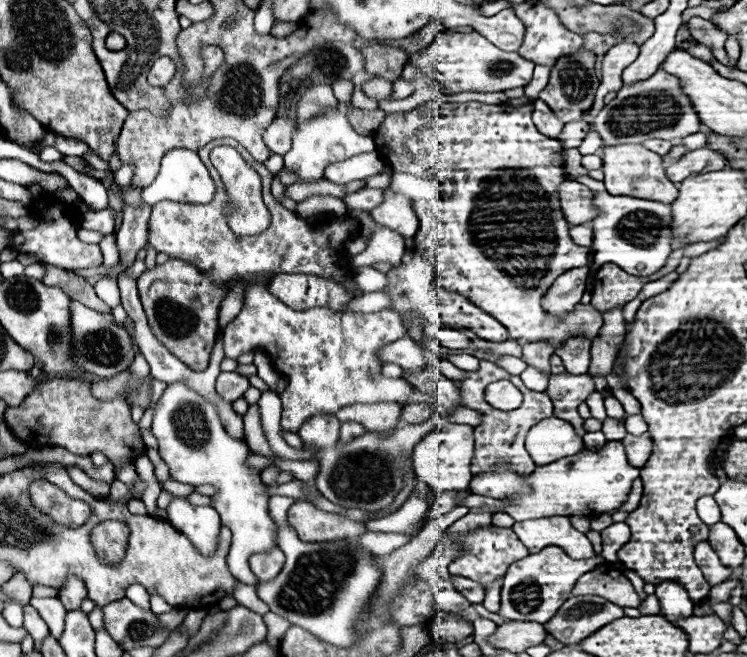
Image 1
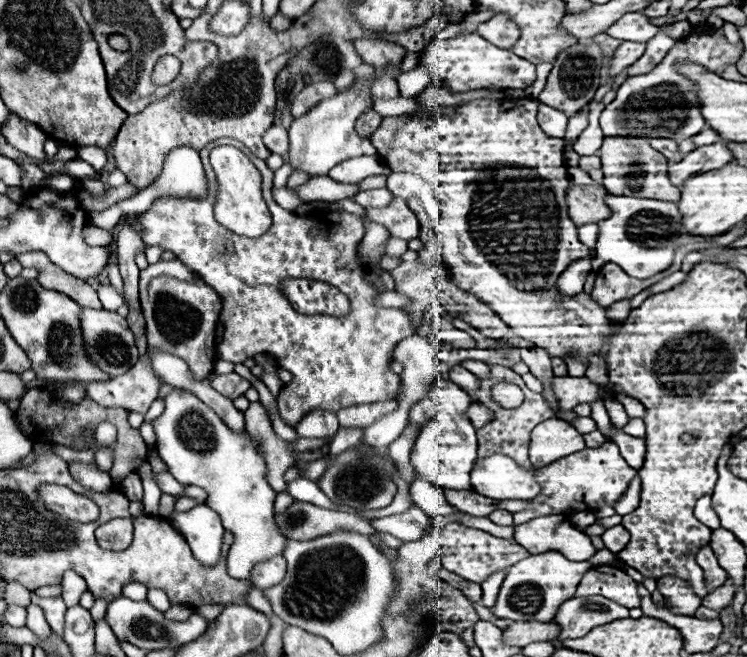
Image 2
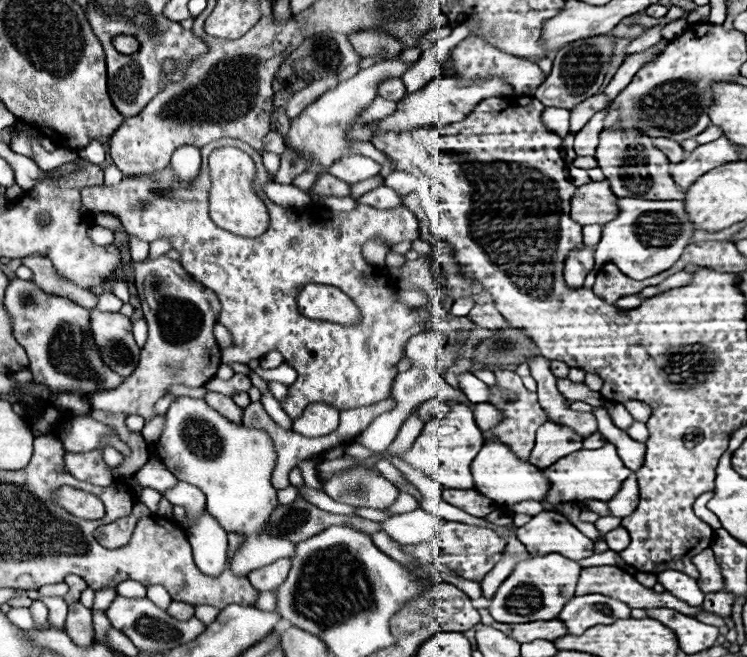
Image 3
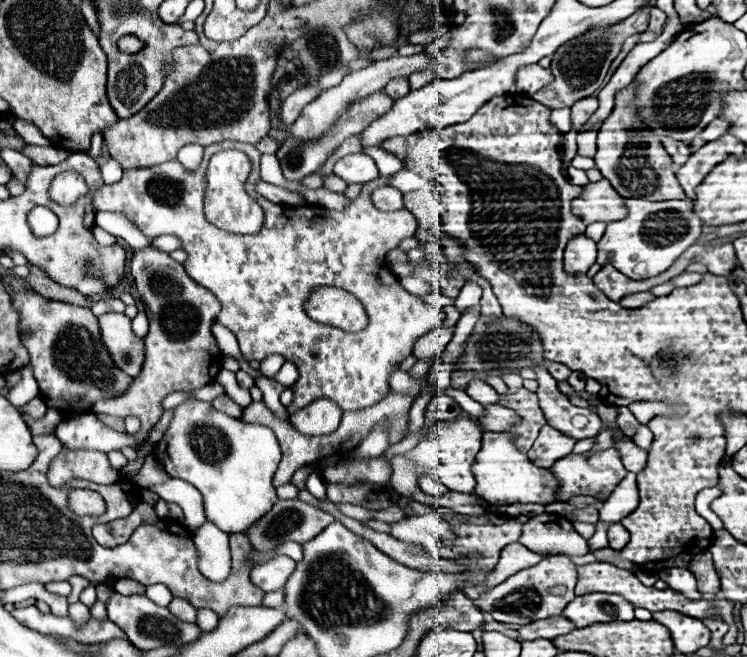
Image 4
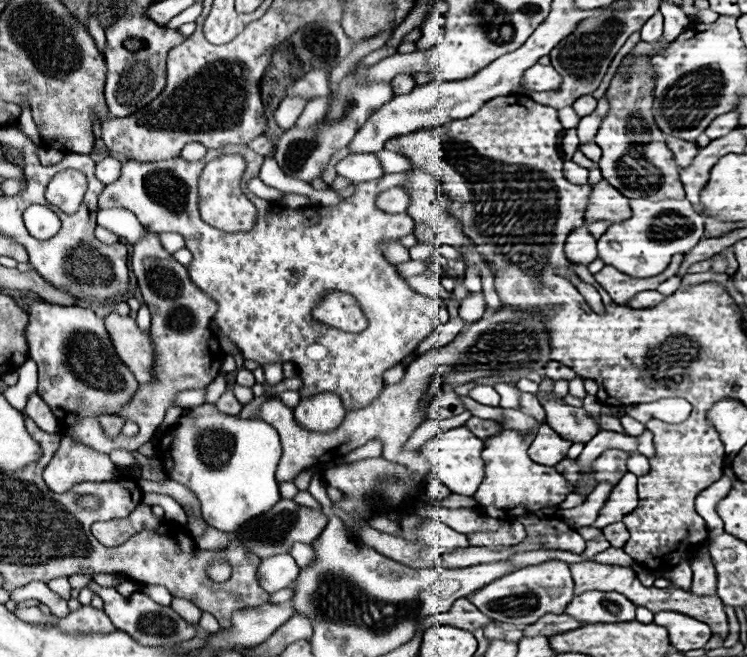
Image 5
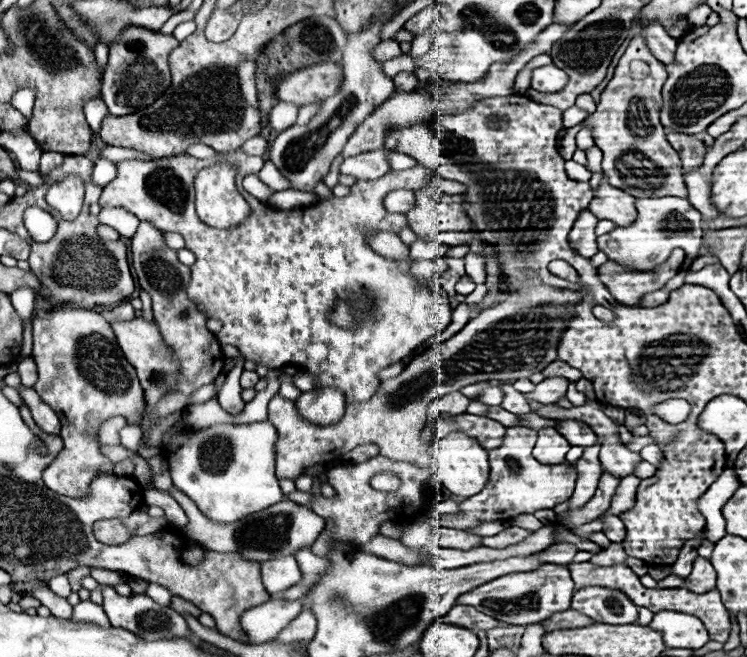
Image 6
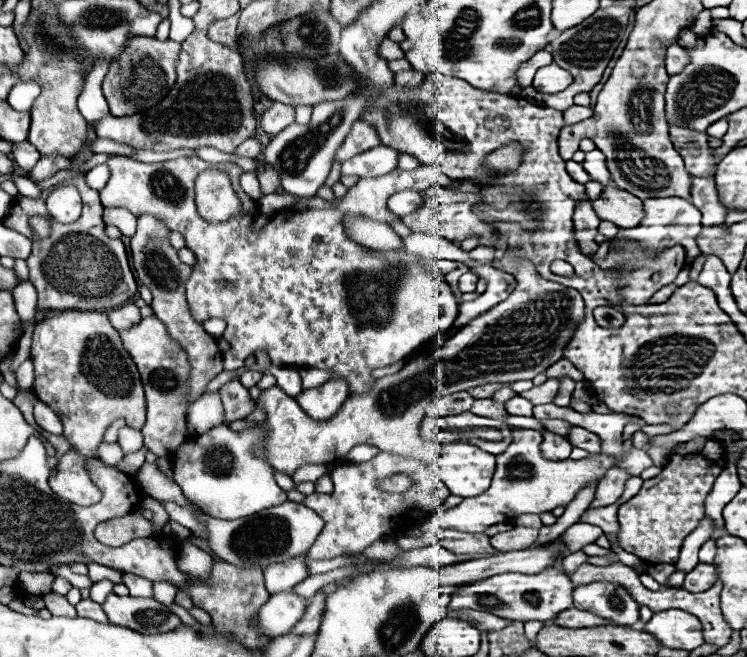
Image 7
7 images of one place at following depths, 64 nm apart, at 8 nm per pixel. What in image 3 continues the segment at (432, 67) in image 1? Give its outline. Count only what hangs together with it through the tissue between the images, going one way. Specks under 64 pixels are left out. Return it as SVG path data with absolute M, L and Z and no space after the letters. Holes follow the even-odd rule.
M476 38L462 40L458 46L454 46L450 50L448 58L452 60L452 66L456 68L454 76L464 76L464 80L472 80L472 76L496 76L498 74L498 76L508 78L508 82L512 84L512 88L518 94L530 94L534 88L538 88L546 80L546 76L542 74L542 70L538 68L536 62L514 58L496 48L490 48L488 44L484 44L482 40L476 40Z

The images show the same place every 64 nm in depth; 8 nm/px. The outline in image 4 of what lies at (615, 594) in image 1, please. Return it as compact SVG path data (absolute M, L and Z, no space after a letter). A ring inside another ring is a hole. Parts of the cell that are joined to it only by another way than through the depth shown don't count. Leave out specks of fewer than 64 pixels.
M591 563L576 568L578 572L578 582L576 582L576 596L582 596L582 594L588 594L588 592L606 592L606 594L620 594L624 598L628 598L636 608L648 608L650 612L660 612L660 610L676 610L676 612L682 612L686 616L692 616L692 618L712 618L712 620L720 620L720 614L716 612L714 608L714 602L710 600L688 600L684 594L672 590L672 588L666 588L666 590L656 590L656 588L648 588L644 586L630 570L624 570L624 568L616 568L616 566L610 563Z

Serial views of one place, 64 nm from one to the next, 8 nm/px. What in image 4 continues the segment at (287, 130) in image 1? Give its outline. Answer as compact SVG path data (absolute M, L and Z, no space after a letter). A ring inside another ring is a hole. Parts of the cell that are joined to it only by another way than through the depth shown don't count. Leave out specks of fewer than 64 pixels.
M264 136L264 138L256 144L256 150L260 150L262 154L276 154L278 148L280 148L280 144L278 144L274 138L270 138L270 136Z

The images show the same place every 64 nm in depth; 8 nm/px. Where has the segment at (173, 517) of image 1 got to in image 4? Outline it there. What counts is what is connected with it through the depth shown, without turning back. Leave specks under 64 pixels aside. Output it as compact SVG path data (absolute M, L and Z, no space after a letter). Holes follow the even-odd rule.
M206 522L194 530L192 540L200 554L200 572L212 582L222 582L230 574L228 534L218 530L212 522Z

